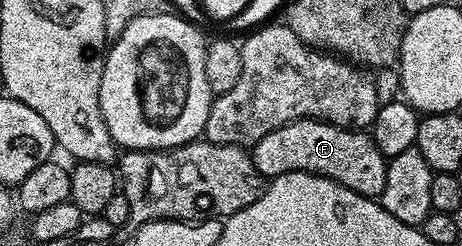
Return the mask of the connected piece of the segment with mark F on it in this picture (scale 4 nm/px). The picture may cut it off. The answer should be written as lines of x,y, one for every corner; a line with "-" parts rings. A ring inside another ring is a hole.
296,120
287,126
279,126
279,130
271,130
267,138
253,145
251,155
259,174
266,178
292,172
309,172
312,176
333,180
339,186
347,186
347,190
355,190
355,194
370,198
380,198
383,182
387,182
387,157
381,153
379,146
375,146
372,135
365,130
340,128
325,120

